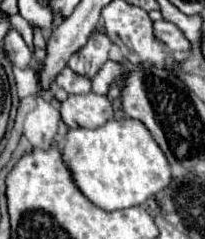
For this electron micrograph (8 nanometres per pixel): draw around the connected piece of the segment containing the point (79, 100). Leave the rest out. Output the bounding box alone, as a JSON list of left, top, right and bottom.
[61,95,113,129]

